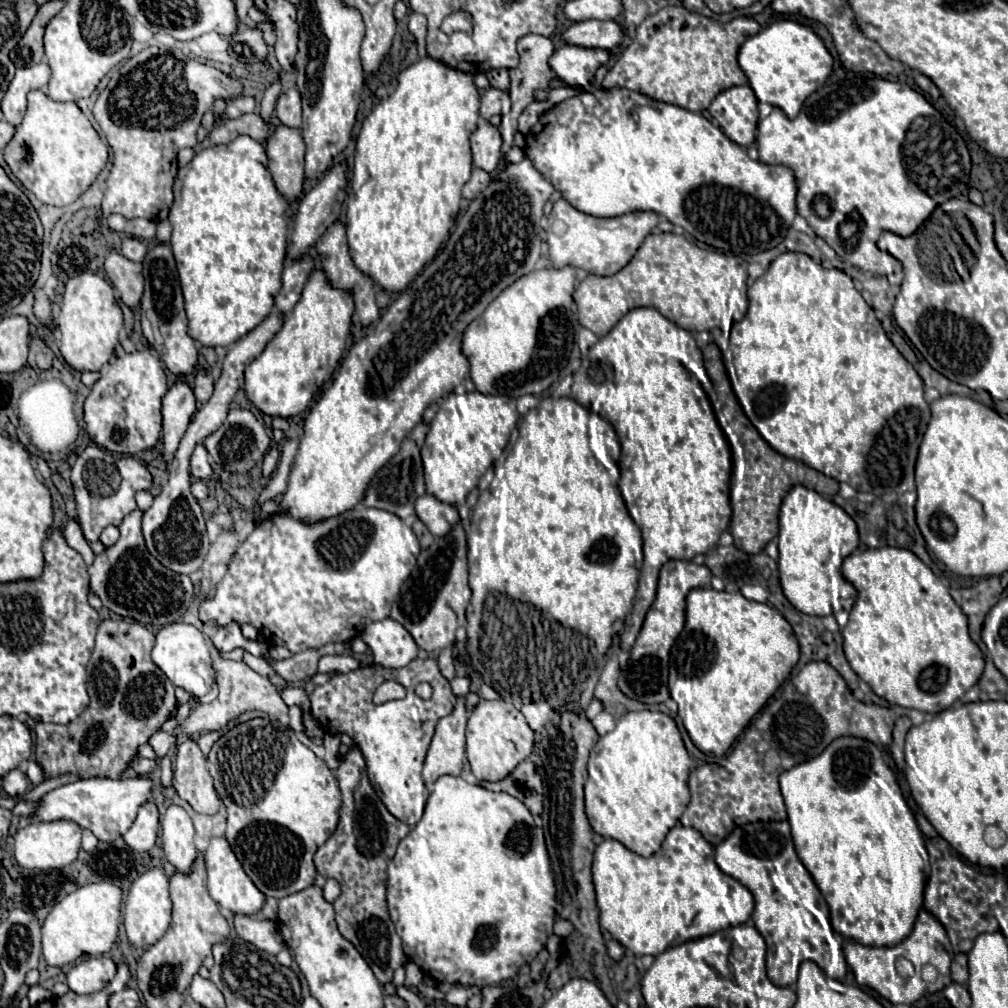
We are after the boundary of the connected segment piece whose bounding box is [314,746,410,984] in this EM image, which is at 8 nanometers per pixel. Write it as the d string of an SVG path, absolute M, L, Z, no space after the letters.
M352 746L350 752L342 758L336 776L342 790L340 824L328 842L314 854L314 864L318 874L336 878L342 886L342 894L334 902L338 930L366 958L378 982L388 984L392 982L394 970L404 964L404 952L402 940L388 916L386 866L394 856L398 842L410 832L410 828L408 824L394 818L374 792L366 774L364 758L356 746Z

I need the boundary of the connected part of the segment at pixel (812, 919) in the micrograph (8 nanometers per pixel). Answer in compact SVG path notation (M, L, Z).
M786 820L750 822L734 828L732 834L716 846L716 864L724 874L742 882L756 900L752 920L766 940L766 970L776 986L792 986L798 976L798 966L804 960L816 962L828 978L844 980L848 964L842 954L843 939L832 930L828 906L796 856Z

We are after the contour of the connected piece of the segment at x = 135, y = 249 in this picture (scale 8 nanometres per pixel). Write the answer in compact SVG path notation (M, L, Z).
M128 236L128 238L124 238L124 240L122 240L122 248L120 248L120 252L122 252L128 260L142 262L142 260L144 260L144 256L146 256L146 246L144 246L144 242L142 242L142 240Z

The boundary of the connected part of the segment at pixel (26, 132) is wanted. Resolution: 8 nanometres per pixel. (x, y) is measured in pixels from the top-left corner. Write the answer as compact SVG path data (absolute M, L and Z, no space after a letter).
M32 90L28 94L28 110L20 126L16 126L14 138L4 148L4 160L10 166L12 174L30 190L38 200L52 206L72 204L100 174L108 160L108 146L100 140L98 132L92 128L90 120L82 114L76 102L54 102L42 90Z

